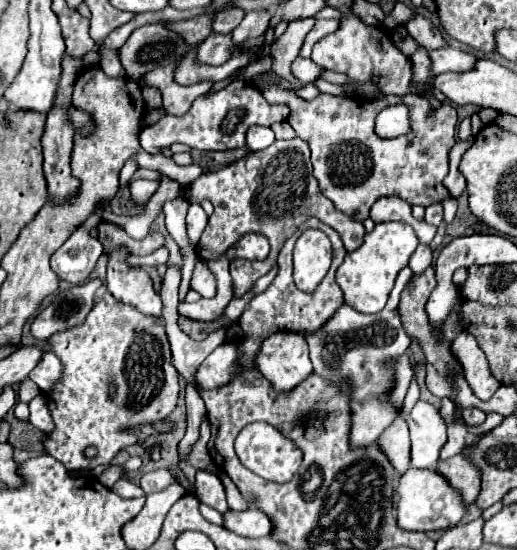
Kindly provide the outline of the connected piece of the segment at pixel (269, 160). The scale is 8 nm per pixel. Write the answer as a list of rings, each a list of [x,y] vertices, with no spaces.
[[[300,137],[282,141],[276,139],[270,147],[248,153],[240,161],[220,171],[202,173],[192,183],[192,199],[210,199],[214,205],[214,213],[210,215],[202,239],[196,245],[198,255],[204,261],[224,253],[224,249],[234,245],[244,233],[262,233],[270,241],[272,249],[264,261],[234,259],[230,263],[232,289],[236,299],[244,297],[254,287],[254,283],[270,271],[270,267],[276,263],[278,251],[282,249],[284,241],[292,237],[296,227],[302,225],[308,217],[318,217],[322,223],[330,225],[344,241],[346,251],[358,249],[364,241],[364,225],[336,211],[332,201],[326,201],[326,197],[320,193],[318,181],[312,175],[308,143]]]

